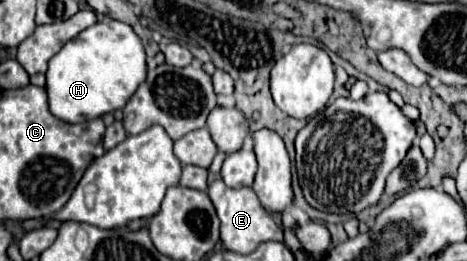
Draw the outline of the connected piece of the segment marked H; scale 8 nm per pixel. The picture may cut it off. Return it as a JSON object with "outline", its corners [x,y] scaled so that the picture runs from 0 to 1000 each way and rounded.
{"outline":[[[238,73],[225,88],[208,80],[139,165],[139,180],[105,234],[96,341],[109,433],[122,456],[135,456],[139,471],[178,471],[263,418],[310,295],[315,241],[302,149],[281,96]]]}

